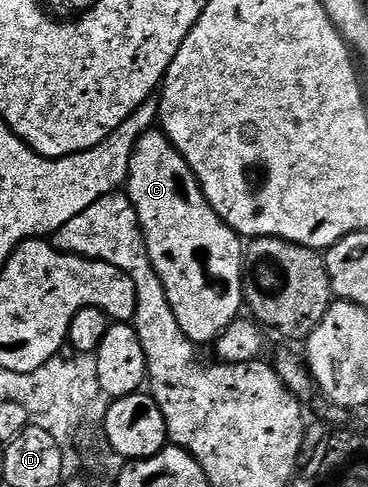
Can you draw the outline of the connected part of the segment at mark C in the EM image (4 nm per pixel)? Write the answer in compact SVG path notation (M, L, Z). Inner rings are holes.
M163 131L144 133L134 147L128 168L126 192L140 220L140 232L148 248L148 258L164 288L168 306L174 311L176 322L189 341L213 341L224 328L241 316L244 305L244 250L241 238L212 210L200 182L182 154L173 147Z

